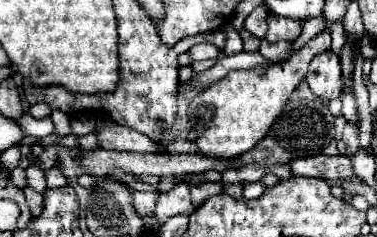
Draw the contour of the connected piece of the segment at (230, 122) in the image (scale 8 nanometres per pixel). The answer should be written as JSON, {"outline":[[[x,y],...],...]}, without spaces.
{"outline":[[[323,29],[299,49],[299,69],[285,69],[285,75],[225,75],[201,91],[189,105],[189,119],[193,121],[193,131],[197,133],[195,143],[199,153],[229,159],[249,151],[261,137],[265,137],[277,115],[283,111],[289,95],[307,75],[311,59],[329,49],[331,33],[329,29]]]}

